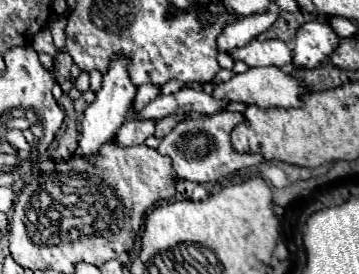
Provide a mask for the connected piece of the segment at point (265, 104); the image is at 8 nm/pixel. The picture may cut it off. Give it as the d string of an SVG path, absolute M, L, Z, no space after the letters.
M257 67L249 69L247 73L233 75L231 81L221 83L213 89L213 97L217 101L227 101L227 103L245 103L245 105L257 105L261 109L275 109L275 107L297 107L301 105L299 95L303 95L307 89L299 85L299 79L291 77L283 69L277 67Z

